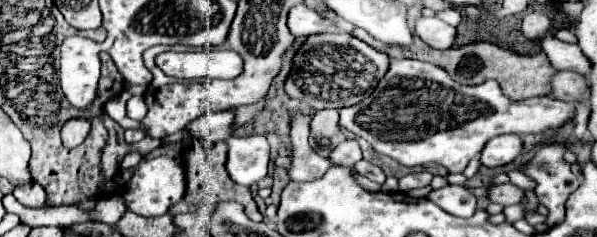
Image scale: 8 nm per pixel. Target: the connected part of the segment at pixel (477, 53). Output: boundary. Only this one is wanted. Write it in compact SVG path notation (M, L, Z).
M355 28L352 34L373 48L389 53L391 57L403 55L403 57L413 57L413 59L419 59L419 61L433 63L433 65L445 69L459 83L477 85L477 83L483 83L487 79L497 79L501 83L501 89L505 91L505 95L509 95L511 99L549 95L551 93L551 77L557 73L553 69L553 65L549 63L547 55L543 55L543 53L539 53L539 55L519 55L519 53L513 53L513 51L503 49L503 47L493 45L493 43L471 43L471 45L451 47L451 49L439 51L439 49L433 49L433 47L425 45L418 37L414 37L411 47L387 47L387 45L383 45L361 28Z

